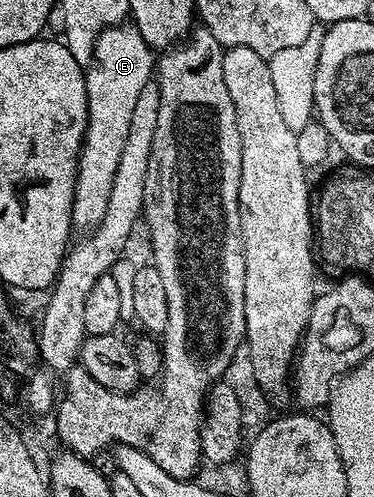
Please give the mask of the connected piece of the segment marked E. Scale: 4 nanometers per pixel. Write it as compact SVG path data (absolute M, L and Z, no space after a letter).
M129 22L107 27L94 42L94 56L85 68L88 93L88 125L78 154L78 172L74 182L72 227L75 232L94 230L104 209L108 209L108 193L112 193L112 177L120 165L120 153L128 141L132 112L144 85L152 82L156 71L156 55L144 37Z

